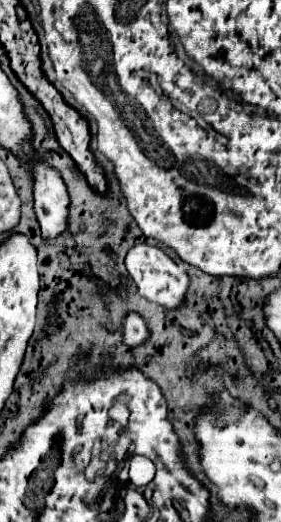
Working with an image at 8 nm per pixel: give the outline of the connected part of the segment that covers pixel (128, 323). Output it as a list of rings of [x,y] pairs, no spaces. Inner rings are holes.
[[[129,313],[127,317],[123,317],[123,343],[127,347],[139,347],[143,345],[143,341],[149,339],[149,327],[145,323],[145,319],[139,313]]]

